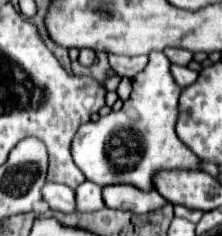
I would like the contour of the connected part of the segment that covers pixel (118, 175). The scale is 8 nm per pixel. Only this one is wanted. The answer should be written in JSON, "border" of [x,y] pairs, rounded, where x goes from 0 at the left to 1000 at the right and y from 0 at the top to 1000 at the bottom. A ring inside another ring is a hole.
{"border":[[[725,216],[671,225],[671,267],[599,335],[599,394],[590,419],[554,436],[554,462],[347,547],[320,597],[320,648],[338,699],[401,767],[455,792],[581,775],[626,801],[689,801],[680,758],[725,716],[887,716],[896,674],[842,614],[815,614],[779,547],[806,487],[797,419],[815,369],[779,343],[761,275],[761,250]]]}

